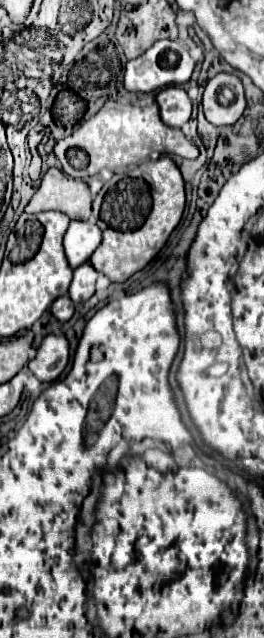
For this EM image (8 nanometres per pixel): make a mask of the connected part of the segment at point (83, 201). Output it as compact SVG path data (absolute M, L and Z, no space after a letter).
M50 168L44 178L40 188L36 190L36 194L32 196L32 200L26 206L26 212L44 212L44 210L60 210L64 214L70 216L70 220L88 220L90 218L90 208L92 208L92 194L86 182L70 178L66 174L62 174L58 168Z

